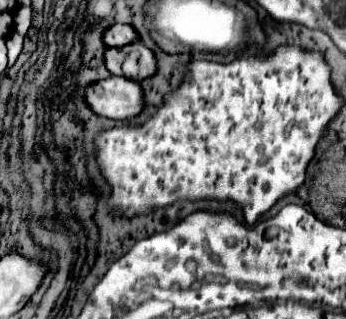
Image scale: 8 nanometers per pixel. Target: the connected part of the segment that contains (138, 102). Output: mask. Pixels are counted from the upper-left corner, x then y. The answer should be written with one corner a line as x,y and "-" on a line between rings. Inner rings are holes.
119,76
119,86
109,86
109,92
85,92
85,104
101,116
125,120
133,118
143,110
141,88
133,80
123,80

